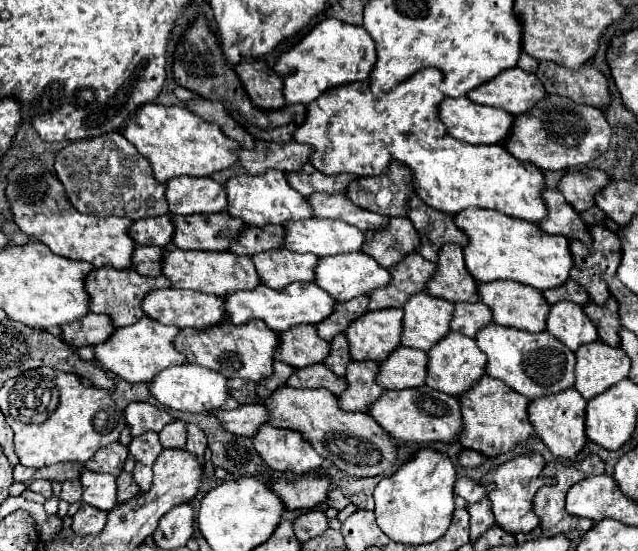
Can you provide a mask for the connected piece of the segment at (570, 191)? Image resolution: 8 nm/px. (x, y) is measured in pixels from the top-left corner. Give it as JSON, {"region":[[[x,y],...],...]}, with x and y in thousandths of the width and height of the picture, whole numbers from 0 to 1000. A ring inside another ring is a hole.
{"region":[[[912,305],[912,309],[890,312],[875,330],[875,345],[884,352],[887,367],[893,367],[893,374],[903,385],[915,385],[931,374],[931,356],[944,341],[950,341],[953,330],[956,330],[956,319],[947,309]]]}

